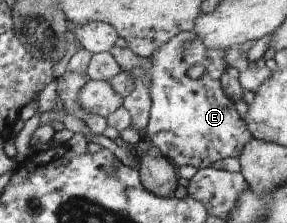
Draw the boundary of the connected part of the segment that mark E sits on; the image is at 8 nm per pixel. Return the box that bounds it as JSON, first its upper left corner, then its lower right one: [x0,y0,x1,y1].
[146,31,253,169]

